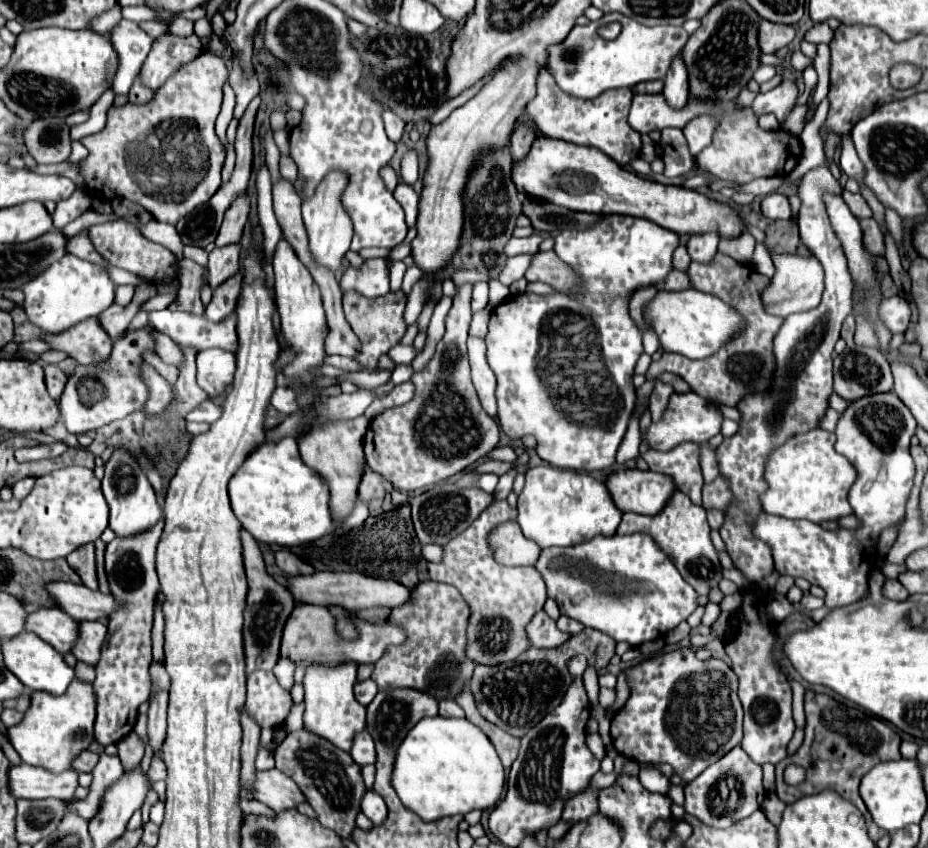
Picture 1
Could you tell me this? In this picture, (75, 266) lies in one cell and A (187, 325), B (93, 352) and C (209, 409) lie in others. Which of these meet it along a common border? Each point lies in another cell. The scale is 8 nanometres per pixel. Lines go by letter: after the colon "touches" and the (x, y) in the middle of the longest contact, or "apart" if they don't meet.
A: apart
B: touches (70, 326)
C: apart

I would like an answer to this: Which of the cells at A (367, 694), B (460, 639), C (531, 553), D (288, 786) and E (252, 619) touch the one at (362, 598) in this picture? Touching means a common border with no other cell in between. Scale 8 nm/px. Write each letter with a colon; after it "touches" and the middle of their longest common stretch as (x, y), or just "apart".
A: apart
B: touches (408, 602)
C: apart
D: apart
E: touches (292, 594)

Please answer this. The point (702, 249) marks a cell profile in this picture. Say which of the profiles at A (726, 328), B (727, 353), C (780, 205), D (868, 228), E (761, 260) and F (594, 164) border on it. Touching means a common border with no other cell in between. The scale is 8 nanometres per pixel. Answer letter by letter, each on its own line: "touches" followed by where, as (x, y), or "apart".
A: apart
B: touches (707, 261)
C: apart
D: apart
E: apart
F: touches (707, 230)

